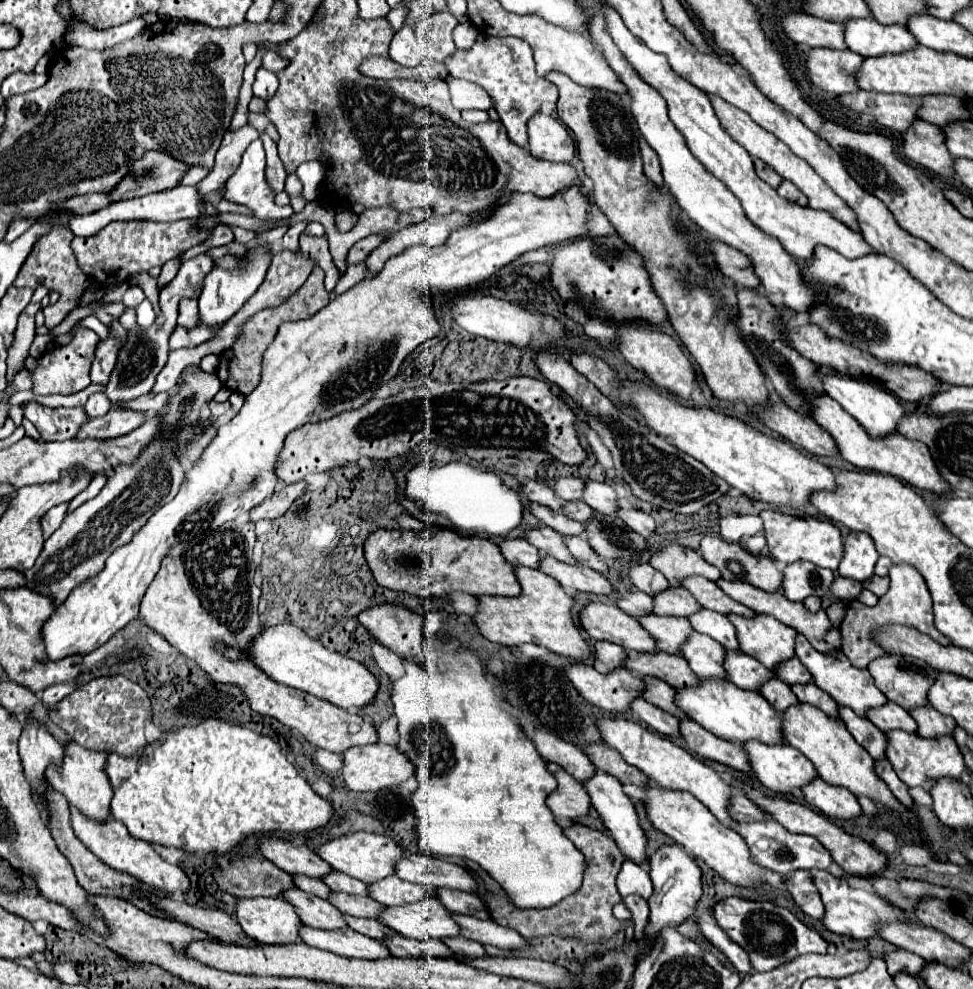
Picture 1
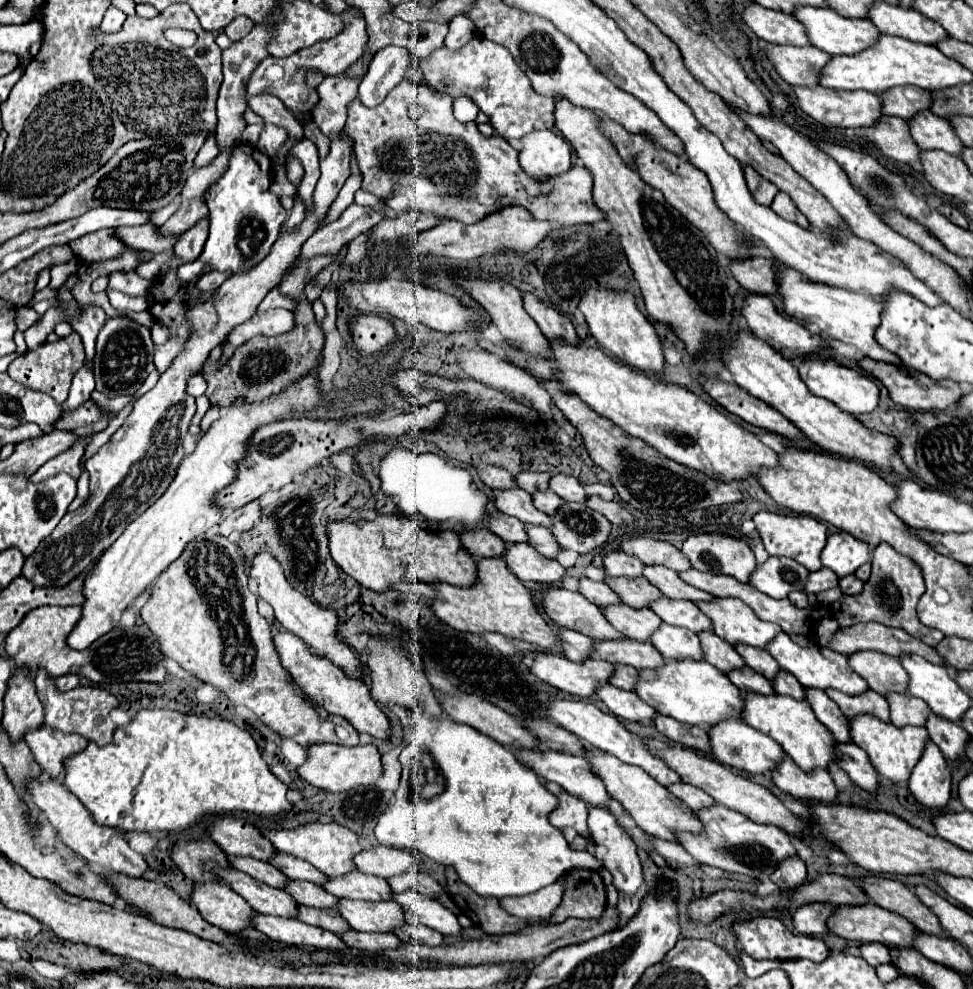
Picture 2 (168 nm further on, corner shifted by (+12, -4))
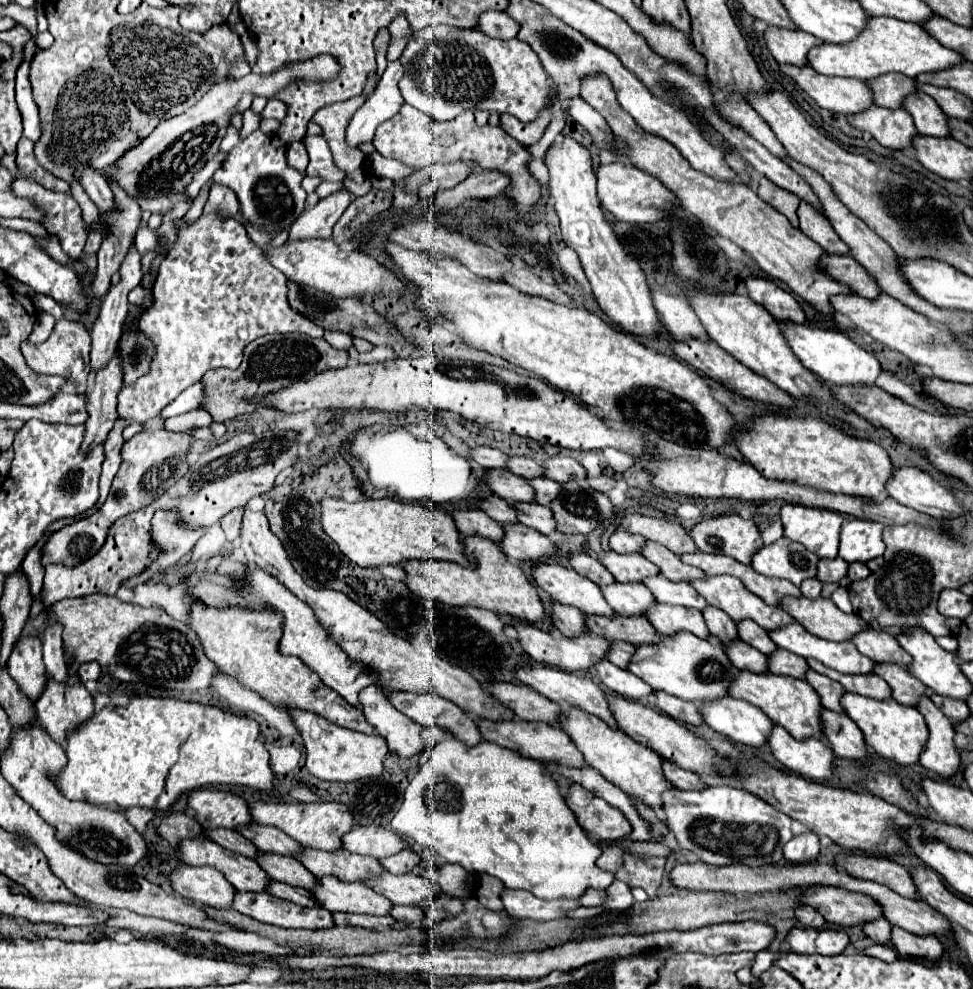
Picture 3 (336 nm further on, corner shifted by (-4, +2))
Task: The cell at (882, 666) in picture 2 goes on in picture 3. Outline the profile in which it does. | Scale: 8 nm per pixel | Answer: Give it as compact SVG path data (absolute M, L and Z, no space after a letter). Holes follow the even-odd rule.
M866 627L852 637L852 643L862 655L870 657L876 663L894 663L900 667L908 667L908 653L900 647L900 643L896 643L892 635L882 629Z

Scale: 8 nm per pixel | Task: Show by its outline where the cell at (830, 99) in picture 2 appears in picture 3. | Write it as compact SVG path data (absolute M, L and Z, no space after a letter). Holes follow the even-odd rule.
M780 65L780 71L792 77L822 109L852 115L854 111L868 109L872 105L872 93L868 91L868 85L864 81L826 77L816 73L808 65Z

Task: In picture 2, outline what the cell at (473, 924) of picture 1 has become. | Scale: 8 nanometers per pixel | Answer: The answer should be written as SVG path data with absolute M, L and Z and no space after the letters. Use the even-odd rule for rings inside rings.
M394 893L394 899L404 907L410 923L422 923L442 935L462 935L462 925L456 921L456 915L438 901L420 897L420 893Z

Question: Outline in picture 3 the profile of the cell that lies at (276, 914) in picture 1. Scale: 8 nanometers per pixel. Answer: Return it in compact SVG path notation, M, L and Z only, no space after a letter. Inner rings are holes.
M180 865L168 875L168 881L178 895L192 899L194 903L214 909L224 909L232 905L234 887L214 867Z

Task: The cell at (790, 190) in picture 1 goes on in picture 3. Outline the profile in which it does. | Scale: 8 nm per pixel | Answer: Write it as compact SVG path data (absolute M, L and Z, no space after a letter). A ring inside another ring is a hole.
M800 203L798 207L798 217L800 217L800 229L804 235L808 235L810 239L814 239L820 247L824 247L826 253L830 255L848 255L850 249L844 241L840 241L840 237L836 235L836 231L832 229L830 221L820 215L816 209L808 207L808 203Z

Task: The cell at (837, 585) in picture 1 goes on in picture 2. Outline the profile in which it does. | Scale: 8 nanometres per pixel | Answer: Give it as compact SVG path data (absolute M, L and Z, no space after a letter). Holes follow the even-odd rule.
M822 567L820 571L810 573L806 591L810 591L810 593L822 593L822 591L828 591L828 589L834 589L834 587L838 587L836 573L832 573L830 569Z

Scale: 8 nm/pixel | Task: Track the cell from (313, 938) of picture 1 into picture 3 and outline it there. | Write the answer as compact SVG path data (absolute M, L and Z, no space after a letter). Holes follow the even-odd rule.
M236 891L232 909L260 923L268 923L284 929L330 929L332 915L322 907L302 907L270 893Z

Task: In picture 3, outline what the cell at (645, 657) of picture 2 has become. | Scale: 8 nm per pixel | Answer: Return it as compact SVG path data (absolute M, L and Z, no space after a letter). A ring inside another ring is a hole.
M586 615L586 627L588 631L602 635L604 639L624 639L632 645L652 645L660 641L660 635L656 629L648 623L646 617L636 615L636 617L602 617L602 615Z

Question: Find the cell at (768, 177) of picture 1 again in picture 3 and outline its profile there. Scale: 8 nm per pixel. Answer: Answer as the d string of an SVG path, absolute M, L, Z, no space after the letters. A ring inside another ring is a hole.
M760 179L758 181L758 195L760 199L764 199L768 205L772 205L776 211L780 211L782 215L788 217L788 221L798 227L798 217L796 217L796 209L800 205L800 199L796 199L792 193L784 191L782 187L776 187L774 183L768 183L768 179Z

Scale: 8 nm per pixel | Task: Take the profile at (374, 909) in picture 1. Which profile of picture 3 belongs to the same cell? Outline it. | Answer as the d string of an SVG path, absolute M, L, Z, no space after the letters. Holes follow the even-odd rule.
M258 851L254 861L274 881L282 881L282 883L288 883L288 885L294 885L294 887L304 887L304 889L310 889L310 887L316 885L316 877L302 863L298 863L294 857Z

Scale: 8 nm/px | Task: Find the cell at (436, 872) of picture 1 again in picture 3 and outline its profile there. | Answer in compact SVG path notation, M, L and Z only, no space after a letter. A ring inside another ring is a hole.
M356 825L342 835L342 847L352 853L372 855L376 859L382 859L384 855L394 855L396 851L406 849L408 845L396 833L384 827Z

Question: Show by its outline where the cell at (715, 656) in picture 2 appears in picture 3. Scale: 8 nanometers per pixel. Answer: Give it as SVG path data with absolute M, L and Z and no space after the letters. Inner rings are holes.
M708 605L708 607L704 607L702 615L706 619L706 625L710 629L710 635L716 635L722 643L730 643L730 641L738 639L736 623L728 615L724 615L722 609Z

